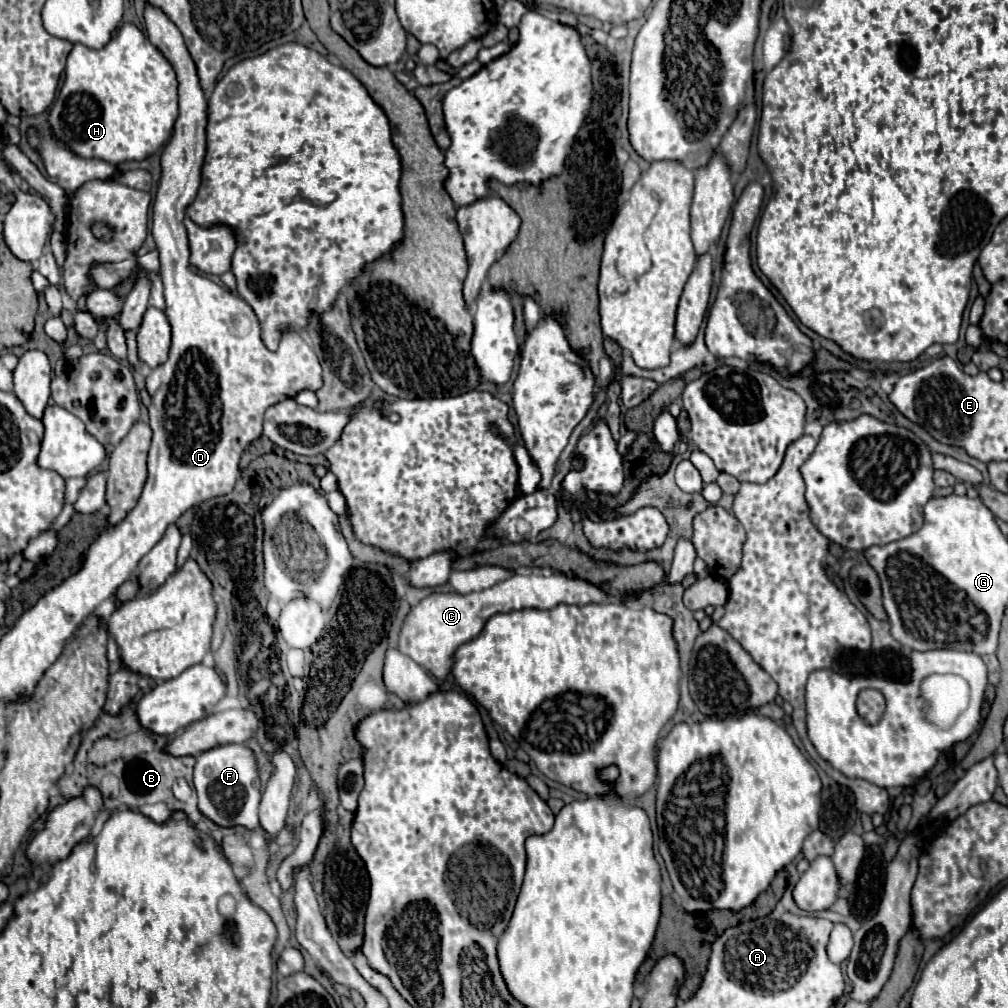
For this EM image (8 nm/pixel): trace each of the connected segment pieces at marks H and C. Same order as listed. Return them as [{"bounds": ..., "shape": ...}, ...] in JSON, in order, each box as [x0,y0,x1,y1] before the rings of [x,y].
[{"bounds":[48,24,178,164],"shape":[[[122,24],[120,26],[120,36],[114,34],[114,38],[102,50],[92,50],[84,44],[74,44],[72,46],[72,52],[66,60],[64,84],[62,84],[52,108],[48,110],[48,130],[52,132],[52,136],[56,140],[62,140],[66,144],[66,148],[72,150],[80,158],[98,158],[98,160],[104,160],[104,162],[110,162],[110,164],[122,164],[122,162],[132,162],[132,160],[138,160],[138,162],[146,160],[158,148],[162,148],[168,142],[168,138],[172,136],[176,116],[178,116],[178,82],[174,80],[174,70],[170,68],[170,64],[166,64],[166,58],[158,52],[158,48],[154,48],[150,44],[150,40],[134,24]]]},{"bounds":[398,572,610,678],"shape":[[[554,572],[552,576],[540,576],[540,574],[526,574],[526,576],[510,576],[504,582],[498,582],[496,586],[472,594],[430,594],[424,598],[418,606],[412,608],[412,612],[406,616],[398,650],[406,656],[410,656],[414,662],[418,662],[422,668],[426,668],[436,678],[446,678],[450,674],[450,668],[454,664],[454,652],[458,646],[462,646],[466,640],[472,640],[482,632],[486,620],[498,612],[512,612],[520,608],[538,608],[538,610],[550,610],[558,604],[576,604],[584,606],[590,602],[606,602],[610,600],[610,594],[576,576],[568,576],[564,572]]]}]

